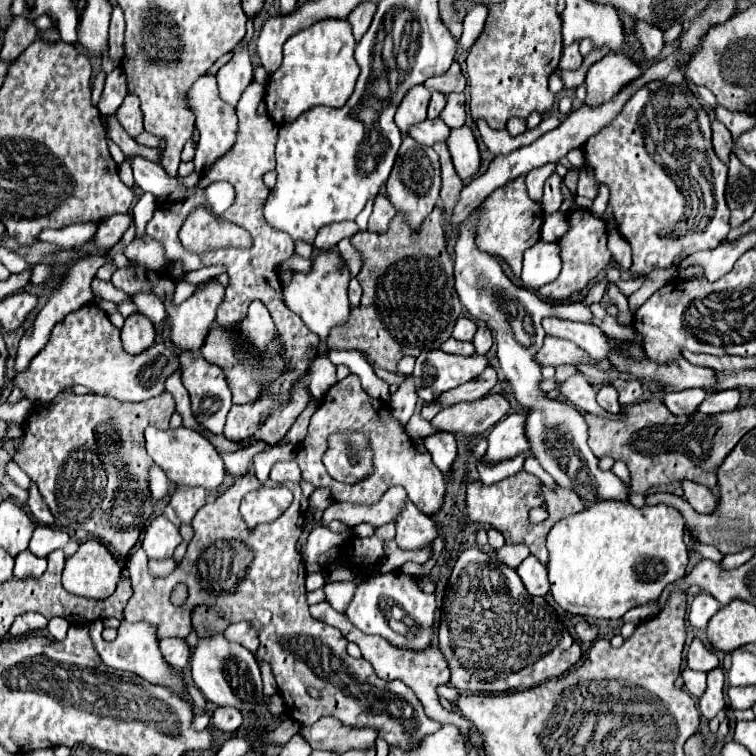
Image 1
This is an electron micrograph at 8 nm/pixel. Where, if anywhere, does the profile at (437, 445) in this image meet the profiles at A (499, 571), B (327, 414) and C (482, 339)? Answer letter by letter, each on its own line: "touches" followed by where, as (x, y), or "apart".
A: apart
B: touches (435, 464)
C: apart

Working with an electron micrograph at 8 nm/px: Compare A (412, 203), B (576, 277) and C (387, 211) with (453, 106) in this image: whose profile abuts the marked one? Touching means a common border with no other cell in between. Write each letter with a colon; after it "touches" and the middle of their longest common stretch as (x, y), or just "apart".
A: apart
B: apart
C: apart

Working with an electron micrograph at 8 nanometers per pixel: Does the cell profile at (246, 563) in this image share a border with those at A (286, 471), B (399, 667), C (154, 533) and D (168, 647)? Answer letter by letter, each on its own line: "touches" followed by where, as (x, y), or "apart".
A: touches (291, 481)
B: touches (405, 685)
C: touches (145, 552)
D: touches (173, 636)

